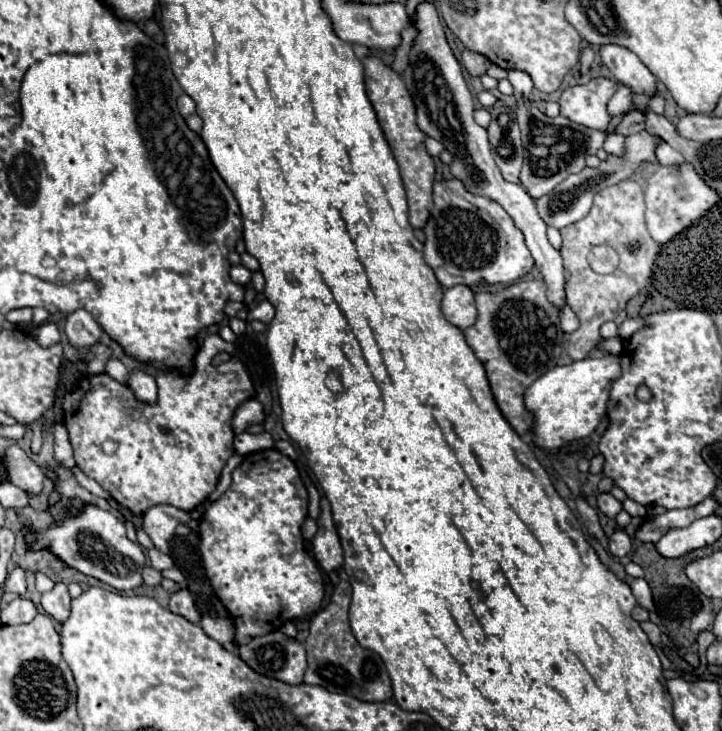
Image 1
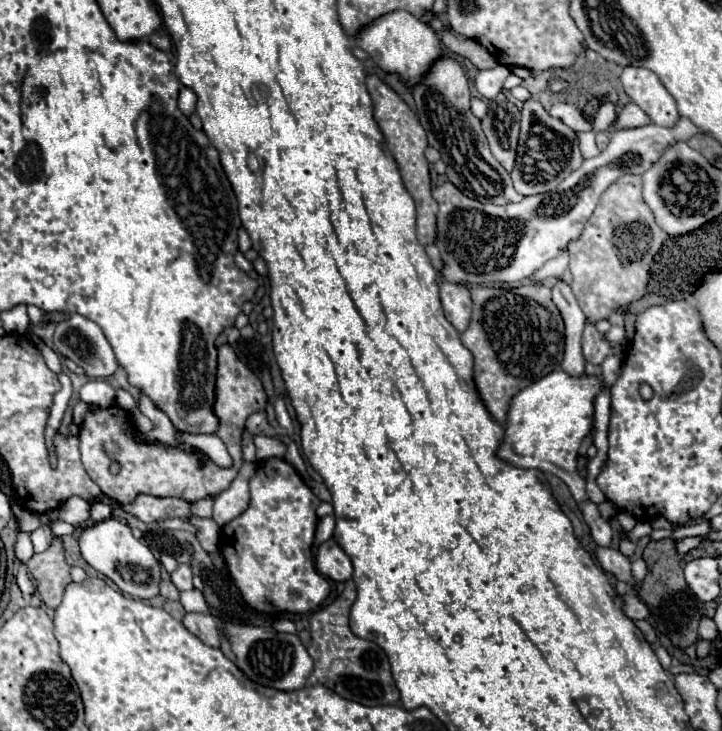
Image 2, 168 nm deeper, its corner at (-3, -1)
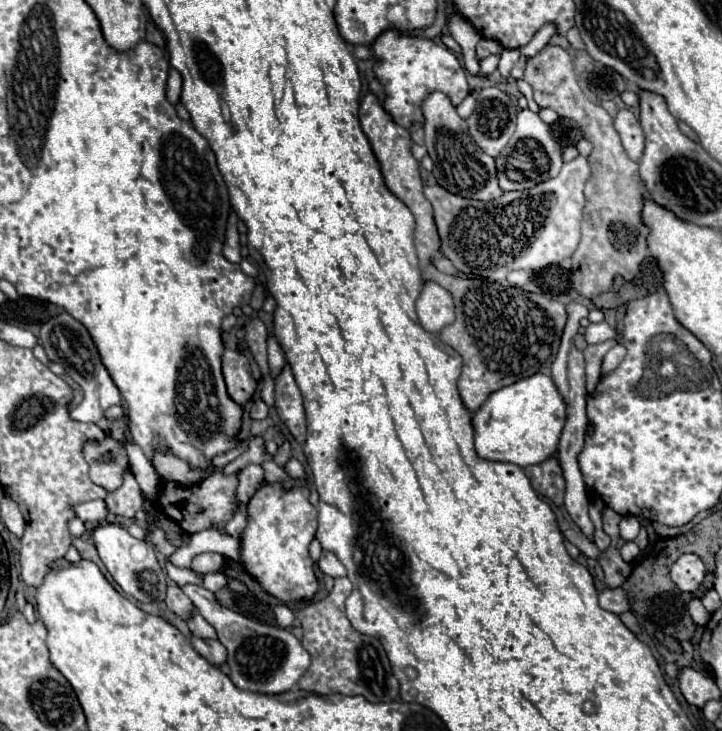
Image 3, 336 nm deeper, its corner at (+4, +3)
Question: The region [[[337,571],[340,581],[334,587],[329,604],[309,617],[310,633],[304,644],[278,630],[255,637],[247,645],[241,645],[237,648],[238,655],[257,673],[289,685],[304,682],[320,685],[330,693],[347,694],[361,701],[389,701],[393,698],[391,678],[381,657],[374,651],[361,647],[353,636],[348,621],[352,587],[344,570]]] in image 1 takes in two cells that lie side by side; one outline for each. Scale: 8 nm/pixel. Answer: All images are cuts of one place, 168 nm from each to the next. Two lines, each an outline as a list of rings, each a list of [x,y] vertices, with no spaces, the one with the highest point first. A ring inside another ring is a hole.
[[[344,570],[337,571],[340,581],[334,587],[329,604],[309,617],[310,633],[304,641],[307,661],[304,683],[320,685],[330,693],[347,694],[361,701],[389,701],[393,698],[391,678],[381,657],[374,651],[361,647],[353,636],[348,621],[352,587]]]
[[[280,630],[255,637],[249,644],[238,647],[237,652],[251,669],[261,675],[289,685],[304,682],[307,667],[305,646]]]

